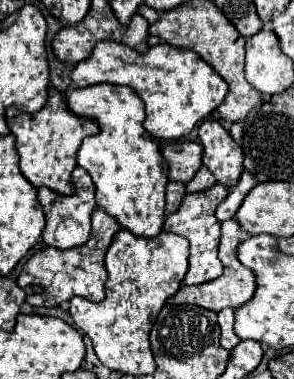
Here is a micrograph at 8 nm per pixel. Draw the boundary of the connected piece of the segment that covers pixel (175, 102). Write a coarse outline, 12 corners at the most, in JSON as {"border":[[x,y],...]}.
{"border":[[98,42],[72,84],[126,84],[144,128],[176,140],[228,84],[192,50]]}

